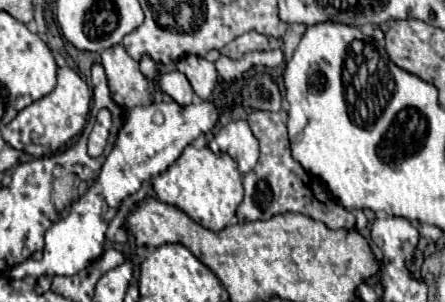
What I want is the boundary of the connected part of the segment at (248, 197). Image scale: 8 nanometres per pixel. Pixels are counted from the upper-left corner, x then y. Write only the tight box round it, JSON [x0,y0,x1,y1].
[237,110,355,230]

